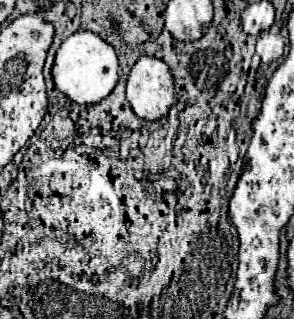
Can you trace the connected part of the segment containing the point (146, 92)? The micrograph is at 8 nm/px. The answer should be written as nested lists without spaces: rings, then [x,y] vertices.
[[[141,55],[129,71],[127,101],[135,115],[155,121],[173,105],[173,75],[163,59]]]

